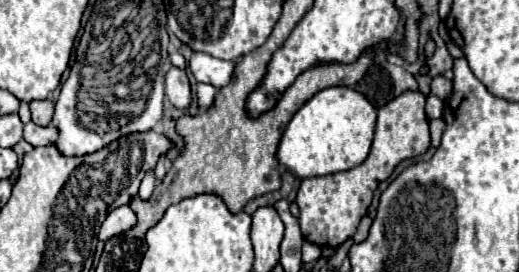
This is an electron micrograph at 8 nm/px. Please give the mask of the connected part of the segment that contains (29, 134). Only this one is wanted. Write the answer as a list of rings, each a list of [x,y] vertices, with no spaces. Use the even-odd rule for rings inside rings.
[[[30,121],[30,123],[24,125],[24,139],[34,147],[38,147],[38,145],[54,145],[56,139],[58,139],[58,131],[52,125],[40,127],[40,125]]]

